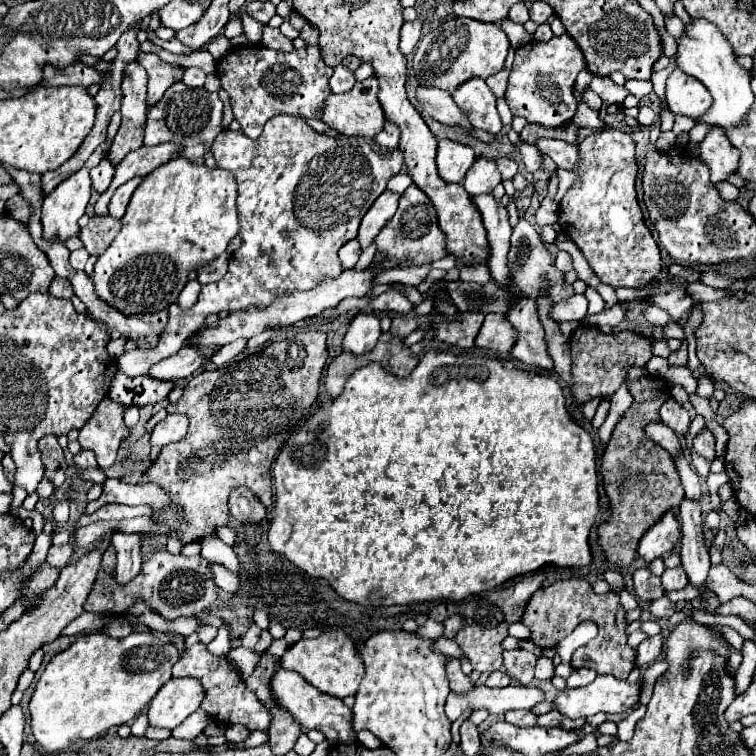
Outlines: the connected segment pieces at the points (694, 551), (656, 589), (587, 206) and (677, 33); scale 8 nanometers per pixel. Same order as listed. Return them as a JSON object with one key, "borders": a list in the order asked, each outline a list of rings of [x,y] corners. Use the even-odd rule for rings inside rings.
{"borders":[[[[684,499],[680,503],[680,521],[682,521],[682,539],[680,539],[682,567],[688,573],[690,585],[702,587],[708,577],[710,557],[708,557],[708,549],[704,547],[700,503]]],[[[646,567],[636,569],[632,579],[634,579],[634,593],[642,601],[654,601],[664,595],[664,589],[660,585],[660,577],[656,577],[650,569],[646,569]]],[[[602,129],[588,135],[580,145],[580,161],[572,169],[578,181],[560,201],[558,223],[562,231],[580,247],[596,277],[610,287],[642,287],[660,275],[660,249],[644,225],[636,201],[634,139],[620,129]]],[[[673,14],[665,20],[665,26],[670,35],[678,40],[685,31],[685,25],[678,16]]]]}

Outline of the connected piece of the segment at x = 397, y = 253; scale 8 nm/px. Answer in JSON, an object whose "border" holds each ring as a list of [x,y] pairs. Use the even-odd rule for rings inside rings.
{"border":[[[410,185],[400,199],[400,207],[396,215],[386,223],[386,227],[378,233],[374,239],[378,245],[378,251],[386,251],[386,255],[394,255],[398,259],[414,259],[410,267],[422,267],[426,263],[434,263],[446,255],[446,237],[442,235],[436,219],[434,205],[426,197],[424,191],[420,191],[416,185]]]}

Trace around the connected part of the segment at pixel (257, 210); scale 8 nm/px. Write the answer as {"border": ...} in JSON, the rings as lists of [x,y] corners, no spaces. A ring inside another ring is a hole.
{"border":[[[292,115],[272,117],[264,125],[264,131],[258,139],[250,139],[242,131],[222,131],[212,143],[212,153],[216,165],[232,171],[238,183],[236,207],[242,245],[230,257],[228,273],[224,275],[224,279],[220,279],[218,283],[202,285],[200,297],[192,309],[180,309],[178,305],[170,307],[168,323],[154,349],[134,349],[118,357],[118,369],[130,377],[146,375],[146,367],[150,363],[156,363],[158,359],[166,359],[166,355],[174,355],[174,351],[180,351],[186,335],[198,331],[198,327],[204,325],[204,319],[210,313],[242,311],[242,307],[248,307],[250,303],[258,303],[260,307],[264,307],[266,303],[270,303],[270,299],[274,299],[274,295],[284,295],[294,289],[306,291],[326,275],[340,275],[342,265],[338,261],[338,249],[358,235],[362,217],[384,193],[388,179],[400,173],[404,165],[400,147],[392,151],[380,149],[374,139],[366,137],[326,137],[312,131],[300,117]]]}

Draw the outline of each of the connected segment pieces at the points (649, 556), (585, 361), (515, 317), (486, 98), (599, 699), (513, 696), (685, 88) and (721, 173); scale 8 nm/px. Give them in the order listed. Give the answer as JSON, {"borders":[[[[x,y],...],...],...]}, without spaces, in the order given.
{"borders":[[[[666,511],[662,519],[658,519],[646,535],[642,535],[638,543],[638,555],[644,561],[654,561],[656,557],[662,557],[674,549],[674,545],[680,539],[680,523],[672,511]]],[[[584,329],[584,345],[578,341],[578,353],[572,357],[572,395],[578,405],[584,405],[595,397],[610,399],[620,388],[628,367],[646,367],[648,359],[652,357],[652,341],[650,337],[644,337],[634,331],[620,331],[620,333],[600,333],[596,329],[596,341],[594,333],[586,333]]],[[[522,299],[522,303],[514,303],[508,313],[508,321],[518,329],[518,341],[512,355],[524,365],[552,371],[554,361],[548,353],[548,341],[538,319],[536,303],[526,303],[526,299]]],[[[474,77],[462,83],[462,87],[458,87],[452,97],[458,107],[470,115],[470,123],[474,123],[476,129],[486,133],[498,133],[502,129],[502,121],[496,111],[496,97],[484,79]]],[[[598,675],[590,685],[580,689],[566,689],[556,699],[556,707],[570,719],[590,717],[594,713],[624,713],[630,711],[644,687],[644,679],[628,683],[614,675]]],[[[478,685],[466,695],[450,693],[446,699],[446,715],[454,723],[466,709],[488,709],[490,713],[506,713],[510,709],[532,709],[544,701],[544,693],[534,687],[508,685],[502,689],[490,689]]],[[[674,69],[666,83],[666,101],[672,113],[698,119],[704,115],[704,111],[710,109],[712,95],[706,91],[706,87],[702,87],[702,83]]],[[[712,127],[706,139],[700,143],[700,157],[710,167],[710,181],[726,181],[732,173],[738,173],[740,151],[728,143],[722,127]]]]}

